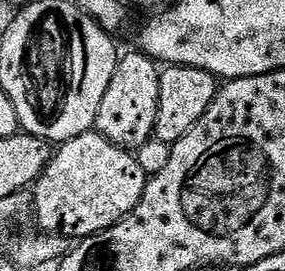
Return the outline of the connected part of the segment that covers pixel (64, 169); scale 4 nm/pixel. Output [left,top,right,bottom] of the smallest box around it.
[31,130,147,238]

